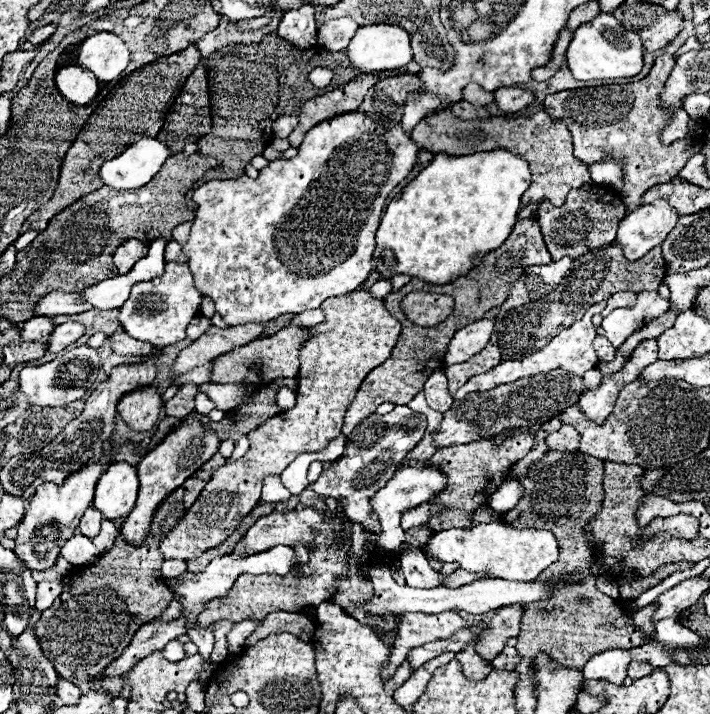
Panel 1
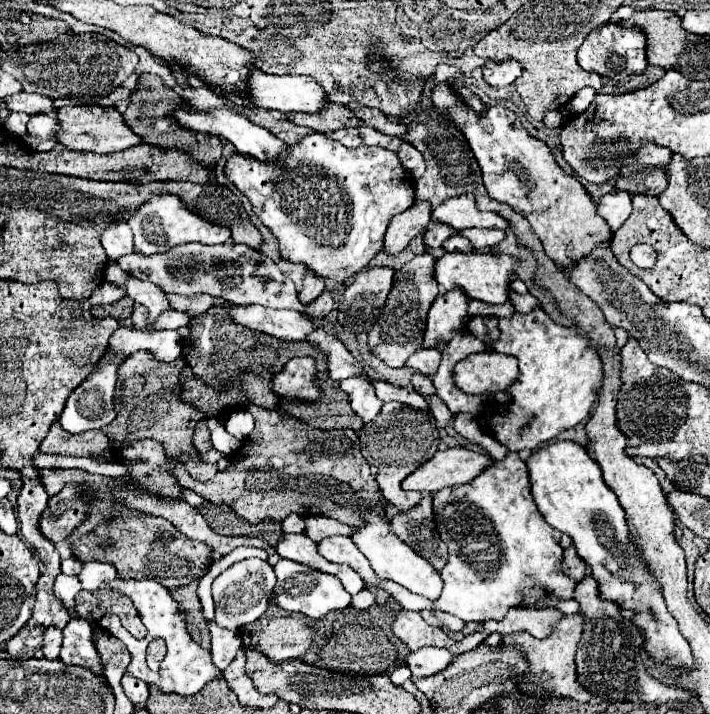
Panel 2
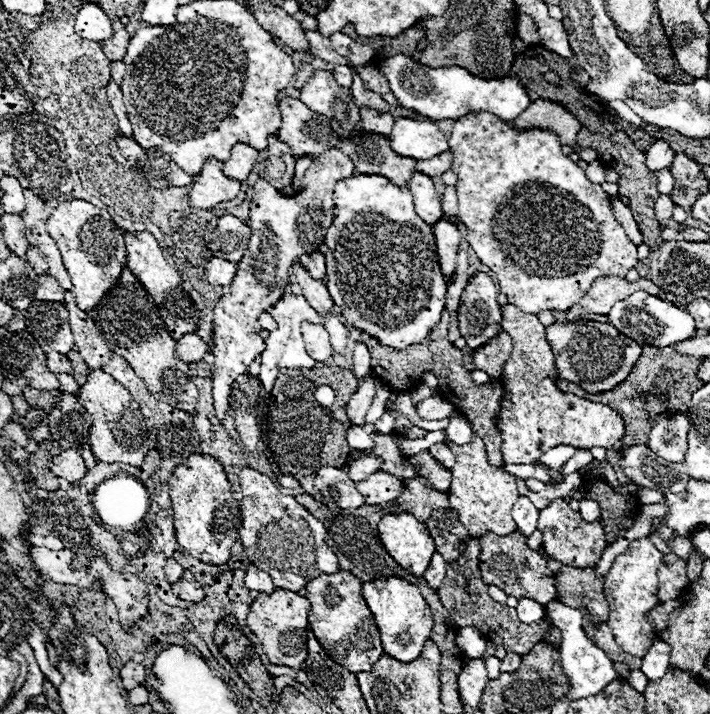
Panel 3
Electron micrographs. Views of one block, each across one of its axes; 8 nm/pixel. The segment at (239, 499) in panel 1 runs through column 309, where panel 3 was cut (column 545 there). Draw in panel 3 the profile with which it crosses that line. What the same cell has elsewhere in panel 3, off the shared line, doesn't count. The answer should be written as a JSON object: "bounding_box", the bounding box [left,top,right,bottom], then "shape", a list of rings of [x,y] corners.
{"bounding_box":[496,304,624,464],"shape":[[[506,304],[502,308],[502,328],[512,336],[514,350],[508,358],[508,364],[504,364],[504,372],[498,378],[504,386],[504,396],[500,402],[500,412],[496,418],[496,426],[502,436],[502,456],[504,464],[532,464],[536,462],[546,450],[554,446],[574,446],[578,450],[592,448],[592,446],[618,446],[624,436],[624,420],[606,404],[582,400],[572,394],[564,394],[556,388],[556,366],[554,366],[554,354],[550,344],[546,342],[546,328],[540,324],[536,314],[526,314],[518,310],[516,306]]]}

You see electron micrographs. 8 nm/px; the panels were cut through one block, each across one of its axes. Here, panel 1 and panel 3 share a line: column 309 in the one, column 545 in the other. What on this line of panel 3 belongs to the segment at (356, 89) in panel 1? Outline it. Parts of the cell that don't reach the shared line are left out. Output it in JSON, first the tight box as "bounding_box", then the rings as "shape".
{"bounding_box":[514,100,580,146],"shape":[[[548,100],[532,102],[514,122],[518,130],[532,130],[542,128],[548,132],[556,132],[562,146],[576,146],[576,134],[580,132],[580,122],[560,104]]]}

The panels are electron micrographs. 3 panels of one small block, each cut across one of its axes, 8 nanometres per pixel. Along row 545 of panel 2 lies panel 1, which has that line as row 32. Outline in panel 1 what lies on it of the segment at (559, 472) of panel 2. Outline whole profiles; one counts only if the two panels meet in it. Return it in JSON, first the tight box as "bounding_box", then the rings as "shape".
{"bounding_box":[566,12,644,80],"shape":[[[600,12],[594,20],[582,24],[568,46],[566,62],[576,80],[606,80],[606,78],[628,78],[636,76],[644,64],[642,40],[636,32],[626,30],[612,14]]]}

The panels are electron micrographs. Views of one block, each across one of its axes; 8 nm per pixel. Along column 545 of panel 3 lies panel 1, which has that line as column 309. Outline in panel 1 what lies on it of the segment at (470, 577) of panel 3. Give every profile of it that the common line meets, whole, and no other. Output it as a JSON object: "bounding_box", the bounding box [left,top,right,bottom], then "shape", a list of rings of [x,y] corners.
{"bounding_box":[244,612,318,648],"shape":[[[272,612],[270,616],[266,616],[258,630],[254,630],[246,642],[244,642],[244,648],[250,648],[254,646],[258,640],[264,640],[266,636],[270,634],[282,634],[282,632],[288,632],[288,634],[294,634],[294,636],[300,636],[302,632],[310,634],[316,630],[318,626],[302,612]]]}

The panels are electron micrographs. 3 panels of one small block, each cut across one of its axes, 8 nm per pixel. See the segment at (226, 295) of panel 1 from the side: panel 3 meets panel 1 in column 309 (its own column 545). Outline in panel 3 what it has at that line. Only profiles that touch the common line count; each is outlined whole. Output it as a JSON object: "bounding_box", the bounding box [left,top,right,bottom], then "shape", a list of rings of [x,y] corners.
{"bounding_box":[448,112,636,314],"shape":[[[476,112],[454,122],[448,144],[454,156],[452,168],[458,174],[458,216],[468,228],[472,250],[492,270],[508,304],[528,314],[538,314],[540,310],[566,312],[580,302],[596,278],[626,278],[628,270],[636,268],[636,246],[614,218],[610,196],[560,152],[560,142],[554,134],[538,128],[520,132],[488,112]]]}

